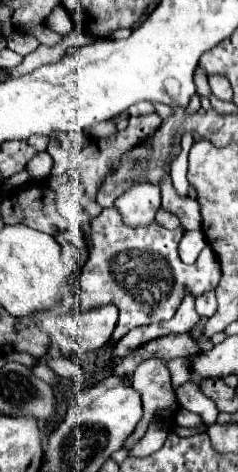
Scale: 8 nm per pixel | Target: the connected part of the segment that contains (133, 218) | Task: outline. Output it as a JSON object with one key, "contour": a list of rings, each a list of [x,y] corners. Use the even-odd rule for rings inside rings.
{"contour":[[[146,184],[134,186],[114,202],[114,208],[120,212],[126,226],[148,226],[154,222],[154,216],[160,208],[160,188]]]}

